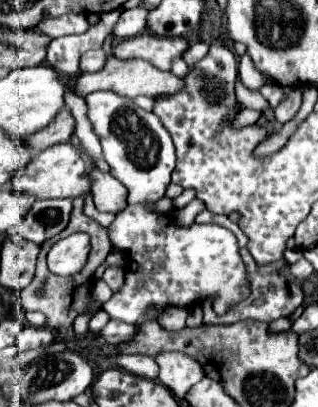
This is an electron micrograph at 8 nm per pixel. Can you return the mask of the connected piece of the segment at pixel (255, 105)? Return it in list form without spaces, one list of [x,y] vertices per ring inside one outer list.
[[[241,80],[235,82],[235,94],[237,94],[237,102],[243,104],[245,108],[253,108],[253,110],[259,110],[259,112],[265,112],[269,108],[267,100],[259,94],[259,92],[253,92],[253,90],[247,90]]]

